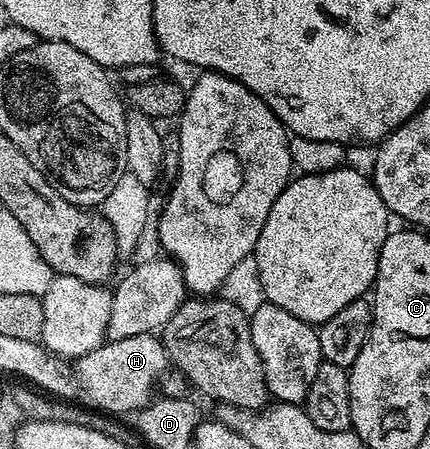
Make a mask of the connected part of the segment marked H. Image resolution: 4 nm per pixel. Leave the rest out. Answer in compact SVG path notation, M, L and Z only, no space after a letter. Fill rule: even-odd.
M150 332L119 340L107 339L96 350L88 350L88 354L77 357L72 371L77 391L80 396L82 392L87 400L83 401L91 409L107 414L134 414L150 403L156 385L167 375L168 357L161 339Z

